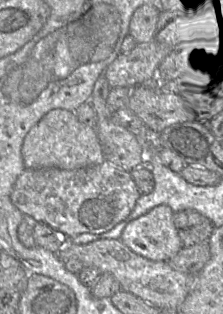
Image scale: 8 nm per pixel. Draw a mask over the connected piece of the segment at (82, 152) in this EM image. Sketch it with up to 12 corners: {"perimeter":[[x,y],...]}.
{"perimeter":[[53,109],[25,136],[26,169],[105,161],[95,128]]}

